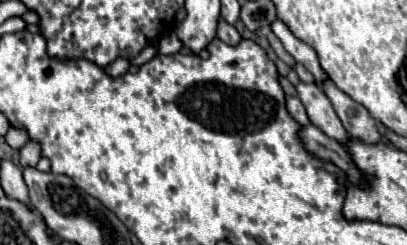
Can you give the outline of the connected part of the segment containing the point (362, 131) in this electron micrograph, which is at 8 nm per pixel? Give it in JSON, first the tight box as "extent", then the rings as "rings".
{"extent":[320,79,382,143],"rings":[[[324,79],[320,87],[328,95],[328,99],[332,101],[336,115],[340,117],[344,129],[352,137],[356,137],[356,139],[360,139],[364,143],[376,143],[376,141],[382,139],[382,135],[376,129],[376,121],[370,117],[370,113],[360,103],[350,99],[344,91],[340,91],[332,83],[332,79]]]}

